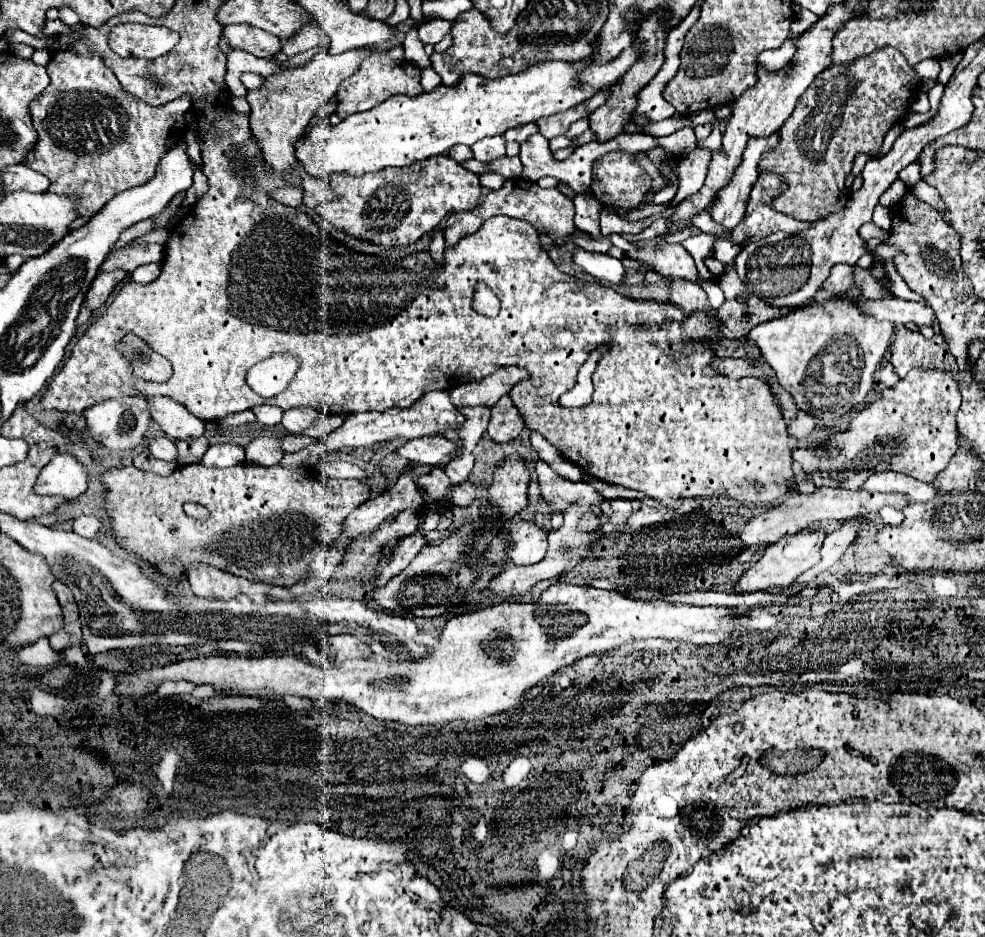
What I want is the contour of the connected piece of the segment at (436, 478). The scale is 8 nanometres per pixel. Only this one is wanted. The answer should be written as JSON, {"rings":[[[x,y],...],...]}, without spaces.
{"rings":[[[433,467],[433,471],[429,475],[423,475],[419,481],[417,481],[421,493],[423,493],[423,499],[425,499],[425,509],[427,511],[435,511],[437,509],[437,499],[443,497],[445,489],[449,487],[449,479],[443,471],[443,467]]]}

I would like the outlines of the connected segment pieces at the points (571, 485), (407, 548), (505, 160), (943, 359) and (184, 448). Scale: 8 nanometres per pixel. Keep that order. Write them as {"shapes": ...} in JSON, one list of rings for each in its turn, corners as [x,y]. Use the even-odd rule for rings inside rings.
{"shapes":[[[[541,459],[535,463],[535,473],[539,479],[543,499],[547,503],[555,505],[557,511],[565,511],[573,503],[599,505],[603,501],[603,497],[591,485],[587,485],[583,481],[569,481],[569,479],[557,475]]],[[[415,531],[415,533],[411,533],[409,537],[401,539],[399,545],[395,547],[395,553],[393,553],[391,563],[383,565],[383,569],[375,575],[375,585],[381,587],[381,585],[385,585],[393,575],[401,573],[401,571],[409,565],[409,561],[421,551],[423,545],[427,545],[427,537],[425,537],[423,533],[419,533],[419,531]]],[[[499,157],[495,161],[491,161],[491,169],[493,173],[499,173],[507,179],[515,179],[515,177],[521,177],[521,171],[523,171],[523,165],[521,165],[521,159],[519,157]]],[[[899,327],[893,341],[891,363],[899,377],[905,377],[911,367],[941,367],[941,369],[955,369],[957,381],[967,381],[969,373],[959,373],[953,353],[949,351],[943,335],[933,335],[925,339],[921,333],[909,331],[907,327]]],[[[204,436],[192,441],[177,441],[176,445],[179,449],[179,457],[177,457],[179,465],[199,463],[203,459],[205,451],[209,449],[209,441]]]]}

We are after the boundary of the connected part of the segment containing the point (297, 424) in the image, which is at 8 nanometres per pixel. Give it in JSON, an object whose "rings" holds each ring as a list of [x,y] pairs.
{"rings":[[[295,407],[283,413],[283,427],[287,433],[291,435],[301,435],[305,429],[309,429],[317,419],[321,417],[321,413],[317,409],[311,407]]]}

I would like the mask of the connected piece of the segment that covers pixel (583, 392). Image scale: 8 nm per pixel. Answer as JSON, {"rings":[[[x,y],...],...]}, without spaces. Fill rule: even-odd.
{"rings":[[[595,351],[585,363],[583,367],[579,369],[579,375],[577,375],[577,385],[569,391],[565,391],[561,397],[559,397],[559,403],[563,407],[583,407],[591,401],[591,393],[593,393],[593,383],[591,383],[591,373],[595,371],[595,365],[599,361],[601,353]]]}

